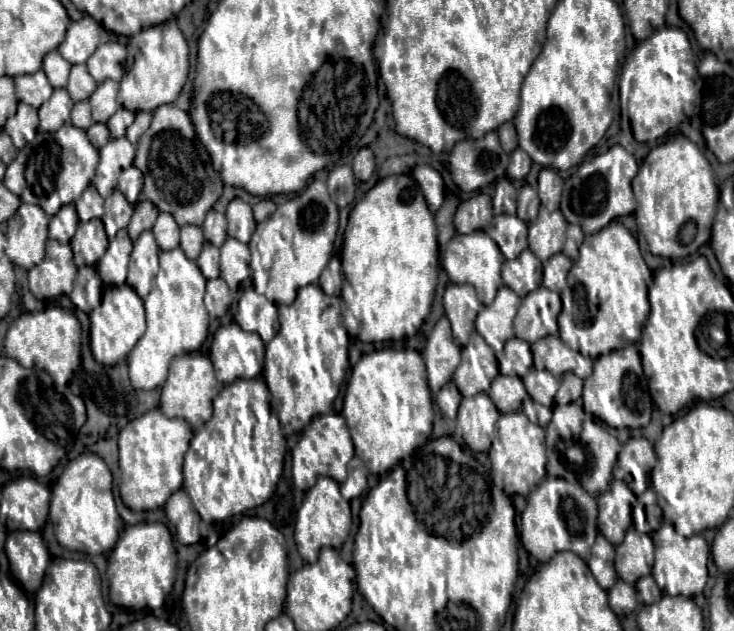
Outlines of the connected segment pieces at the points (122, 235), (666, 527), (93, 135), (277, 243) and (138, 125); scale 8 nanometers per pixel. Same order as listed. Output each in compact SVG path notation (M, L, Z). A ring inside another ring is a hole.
M118 230L116 238L110 242L106 254L100 258L96 270L104 284L124 284L126 282L126 270L128 270L128 258L132 252L132 240L128 238L126 230Z
M662 524L654 534L654 550L656 550L656 560L652 566L652 576L658 584L658 588L664 594L670 596L698 596L702 594L706 580L708 580L708 564L710 546L706 544L706 540L702 538L701 534L695 534L689 538L676 534L672 524Z
M92 124L90 130L86 130L90 142L96 146L96 148L102 148L108 140L110 140L110 132L106 128L106 124Z
M312 180L302 194L298 194L292 200L280 204L277 209L270 218L256 225L256 230L250 242L246 244L248 250L250 250L250 246L256 246L258 254L260 254L260 266L268 272L266 290L258 292L258 294L262 294L270 302L274 302L276 312L278 312L280 304L294 302L294 298L298 294L298 288L318 282L324 266L328 264L328 260L332 256L332 246L334 246L336 232L338 232L338 206L330 200L326 184L320 182L320 180Z
M138 112L134 124L126 130L126 138L130 138L130 142L136 144L138 138L150 128L150 122L152 122L152 112Z

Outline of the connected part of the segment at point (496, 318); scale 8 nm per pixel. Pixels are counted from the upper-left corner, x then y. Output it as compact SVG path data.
M500 286L494 302L478 312L476 330L478 334L482 334L482 338L494 352L500 352L504 344L510 338L514 338L512 320L516 312L518 312L518 296L508 286Z

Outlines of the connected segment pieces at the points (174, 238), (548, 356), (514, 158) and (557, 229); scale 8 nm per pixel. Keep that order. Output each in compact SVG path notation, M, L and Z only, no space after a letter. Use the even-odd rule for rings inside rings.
M158 214L158 220L152 228L154 238L162 250L174 250L180 244L180 226L170 218L170 214Z
M546 336L532 344L532 354L536 360L536 366L540 366L540 360L548 372L554 376L562 376L564 372L578 372L576 352L570 350L558 336Z
M516 148L510 154L510 164L508 164L508 170L506 170L508 178L512 178L512 180L524 180L526 174L530 172L530 164L532 164L530 156L522 148Z
M540 208L538 218L528 224L530 250L540 260L546 260L546 258L562 252L564 232L566 232L566 220L562 218L562 212L554 210L550 214L546 208Z

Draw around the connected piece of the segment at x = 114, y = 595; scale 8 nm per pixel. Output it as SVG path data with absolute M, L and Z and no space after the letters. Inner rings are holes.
M142 522L128 526L116 546L106 554L108 558L108 582L110 602L130 610L156 610L165 605L171 592L177 569L177 554L170 530L160 522Z

